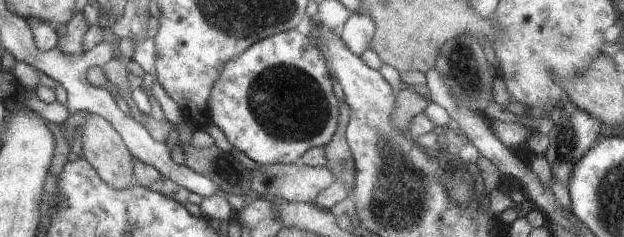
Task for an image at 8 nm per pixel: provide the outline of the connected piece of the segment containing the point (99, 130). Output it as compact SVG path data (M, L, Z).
M86 113L86 115L82 115L82 121L78 123L77 128L80 131L82 157L88 161L88 165L94 169L100 180L115 189L123 189L133 185L133 156L126 150L114 127L106 119Z

